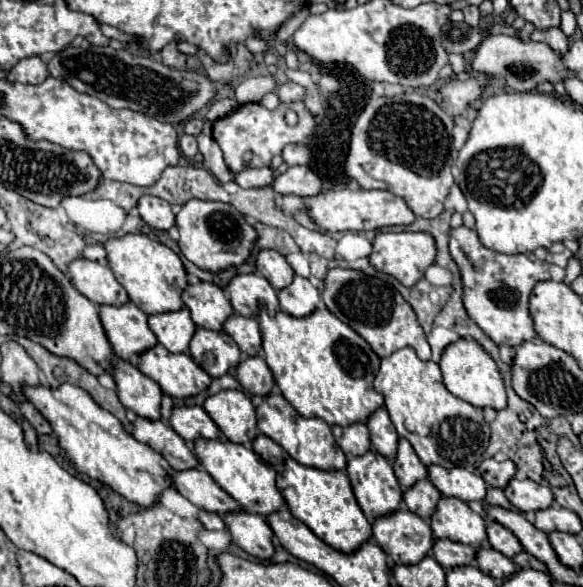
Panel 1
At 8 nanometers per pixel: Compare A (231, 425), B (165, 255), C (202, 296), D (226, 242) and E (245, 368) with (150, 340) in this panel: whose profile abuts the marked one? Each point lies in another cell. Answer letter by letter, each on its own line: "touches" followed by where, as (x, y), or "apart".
A: apart
B: touches (138, 307)
C: apart
D: apart
E: apart

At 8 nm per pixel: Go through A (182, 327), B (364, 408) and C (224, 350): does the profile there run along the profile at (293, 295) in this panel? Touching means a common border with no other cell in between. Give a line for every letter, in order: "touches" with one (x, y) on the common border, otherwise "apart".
A: apart
B: touches (299, 316)
C: apart

